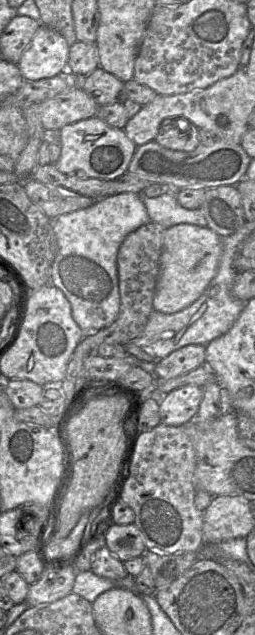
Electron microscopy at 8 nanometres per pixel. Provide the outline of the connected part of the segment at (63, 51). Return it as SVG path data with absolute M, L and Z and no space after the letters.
M41 25L18 62L25 81L52 78L67 70L70 45L58 31Z

